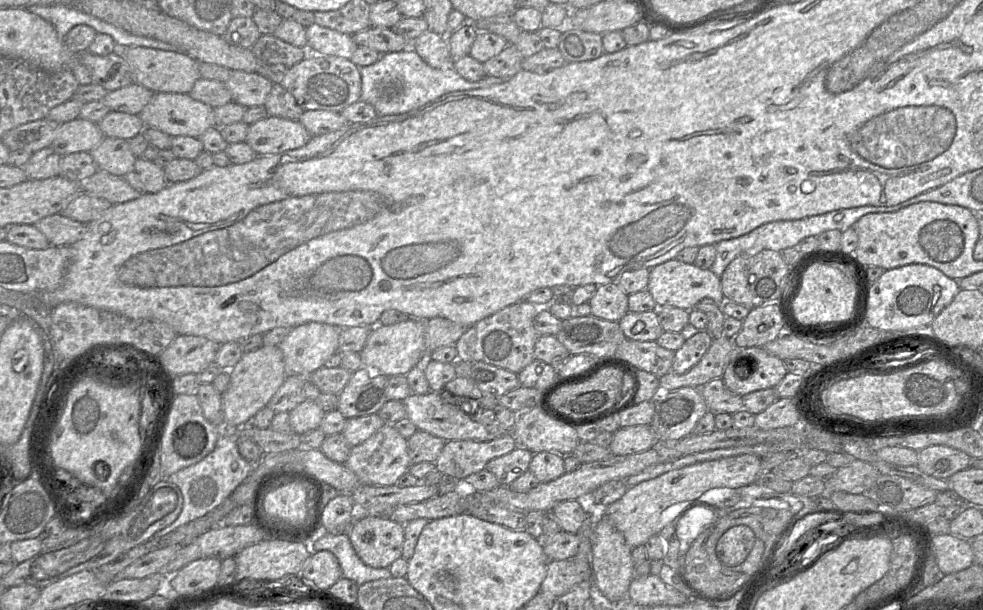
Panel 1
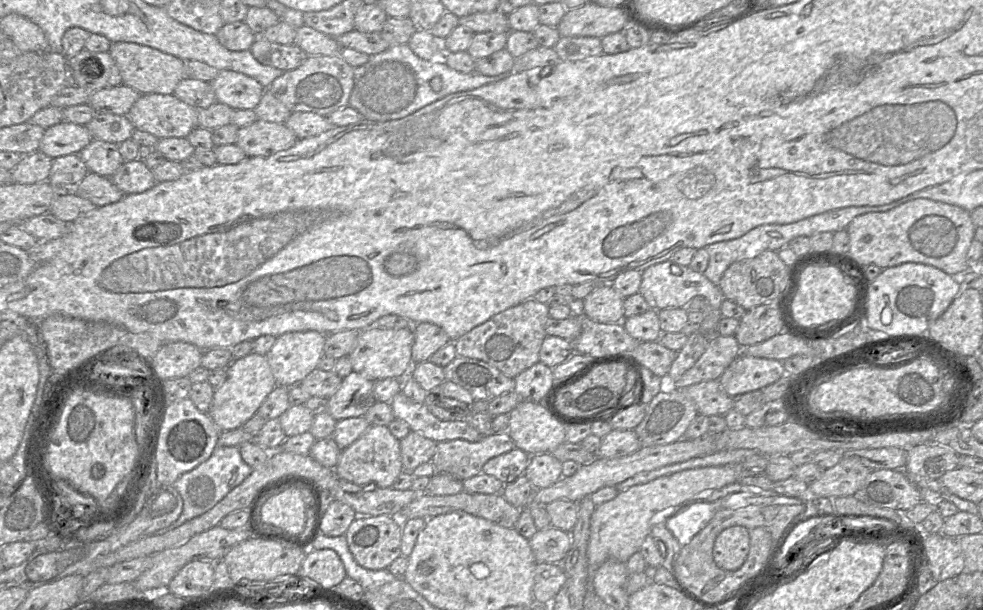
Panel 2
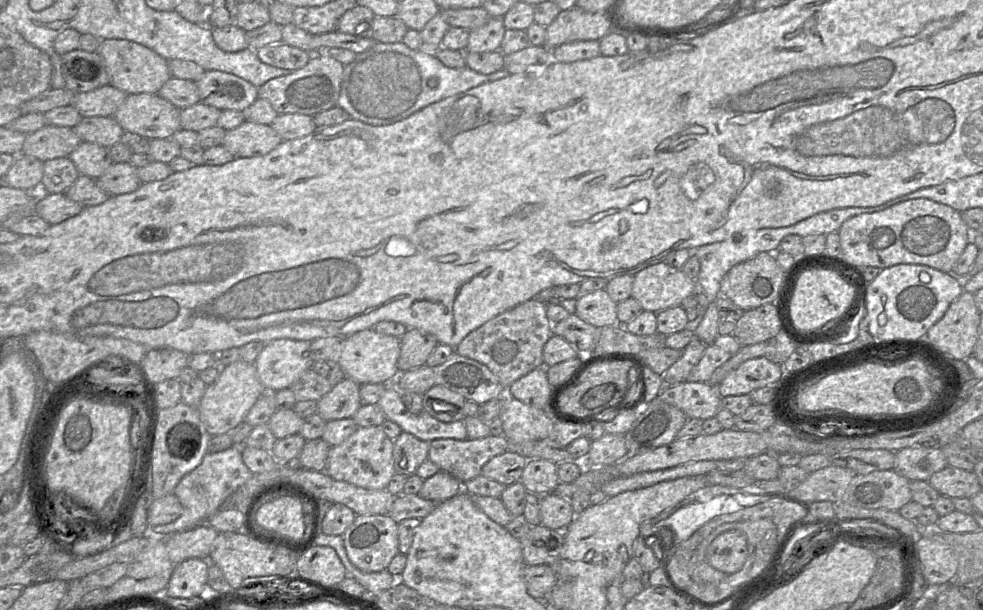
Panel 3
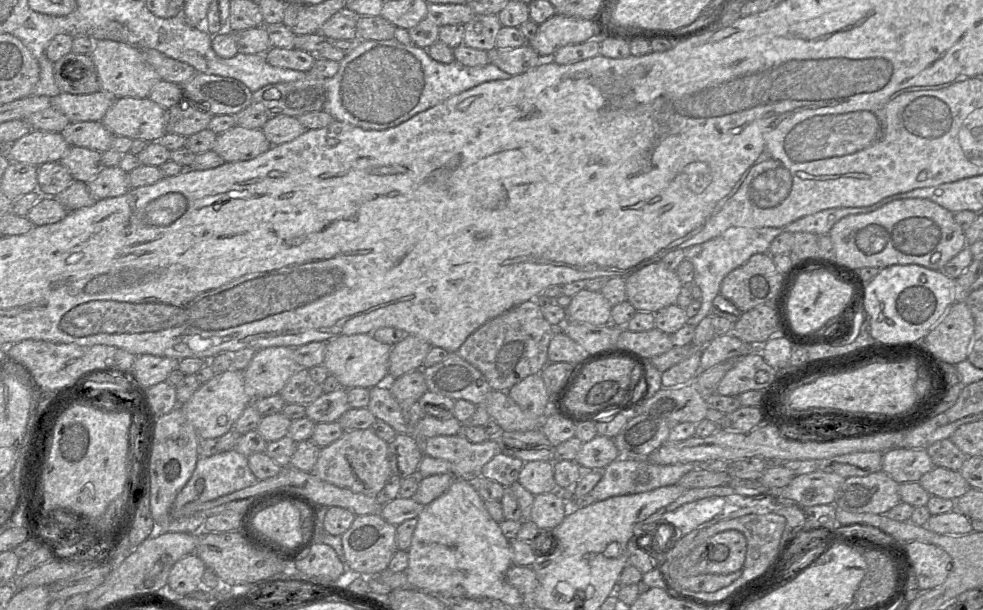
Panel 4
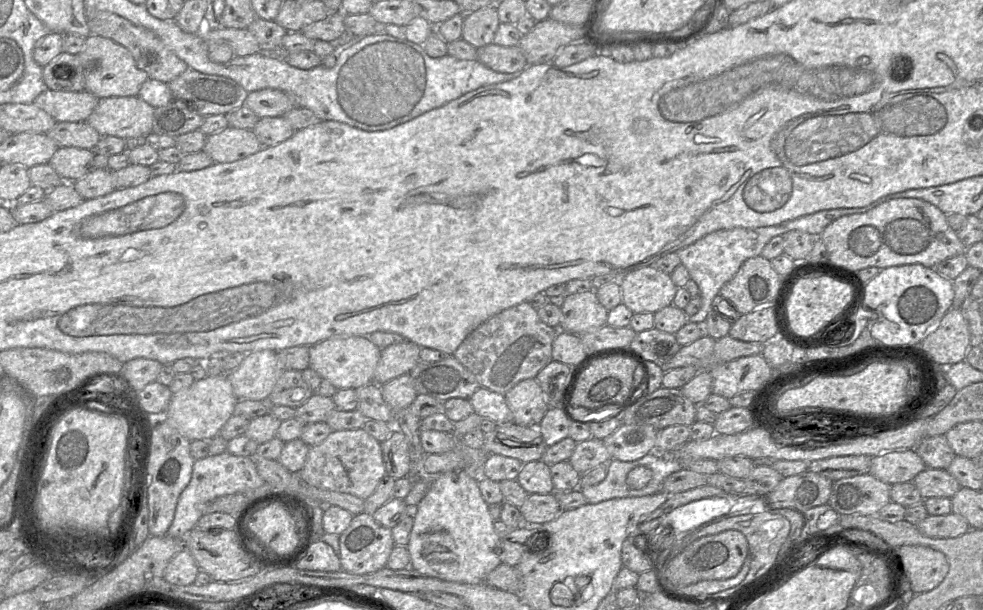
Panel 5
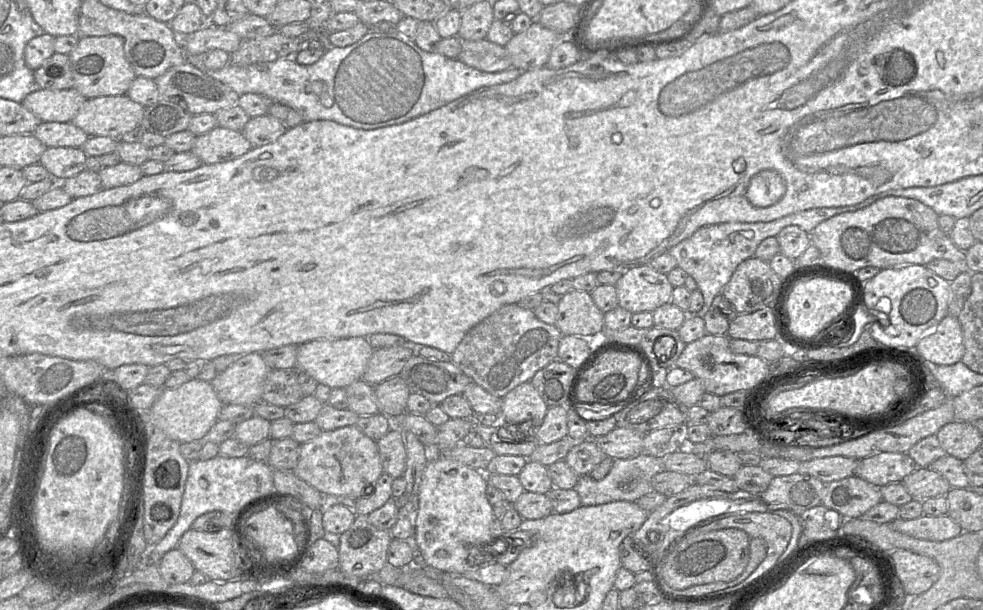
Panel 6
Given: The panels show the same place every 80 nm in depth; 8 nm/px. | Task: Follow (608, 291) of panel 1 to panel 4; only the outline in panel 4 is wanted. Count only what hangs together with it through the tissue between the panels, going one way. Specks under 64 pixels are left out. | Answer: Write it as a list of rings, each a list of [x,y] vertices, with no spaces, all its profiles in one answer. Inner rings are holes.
[[[583,289],[571,297],[571,302],[565,308],[567,321],[578,321],[593,325],[607,325],[611,323],[612,305],[600,291]]]

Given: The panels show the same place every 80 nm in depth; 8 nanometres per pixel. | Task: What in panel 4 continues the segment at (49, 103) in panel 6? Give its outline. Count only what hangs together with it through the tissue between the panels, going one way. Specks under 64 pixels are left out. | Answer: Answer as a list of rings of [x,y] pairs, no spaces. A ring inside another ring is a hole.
[[[103,90],[82,95],[61,92],[50,98],[51,107],[65,114],[70,122],[101,121],[117,99]]]

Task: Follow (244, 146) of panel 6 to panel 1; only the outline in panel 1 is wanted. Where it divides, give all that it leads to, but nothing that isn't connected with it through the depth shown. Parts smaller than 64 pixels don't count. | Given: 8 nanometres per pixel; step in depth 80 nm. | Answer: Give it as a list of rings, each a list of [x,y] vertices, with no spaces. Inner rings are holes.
[[[267,116],[249,126],[245,139],[258,155],[273,155],[304,146],[311,134],[298,120]]]

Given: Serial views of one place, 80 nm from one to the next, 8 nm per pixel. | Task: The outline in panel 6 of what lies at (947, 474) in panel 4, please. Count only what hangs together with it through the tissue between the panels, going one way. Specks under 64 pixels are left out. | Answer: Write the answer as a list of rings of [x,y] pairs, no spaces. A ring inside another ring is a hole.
[[[917,467],[907,475],[901,483],[904,485],[913,500],[945,496],[951,489],[947,479],[930,467]]]

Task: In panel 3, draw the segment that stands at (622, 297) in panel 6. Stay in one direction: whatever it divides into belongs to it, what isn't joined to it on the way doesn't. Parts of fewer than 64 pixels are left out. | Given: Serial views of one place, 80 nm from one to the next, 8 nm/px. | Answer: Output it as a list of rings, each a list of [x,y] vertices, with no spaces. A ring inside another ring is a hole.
[[[666,262],[650,265],[633,275],[631,297],[636,299],[643,310],[654,313],[681,306],[682,301],[694,293],[696,280],[689,278],[682,269],[670,266]]]

